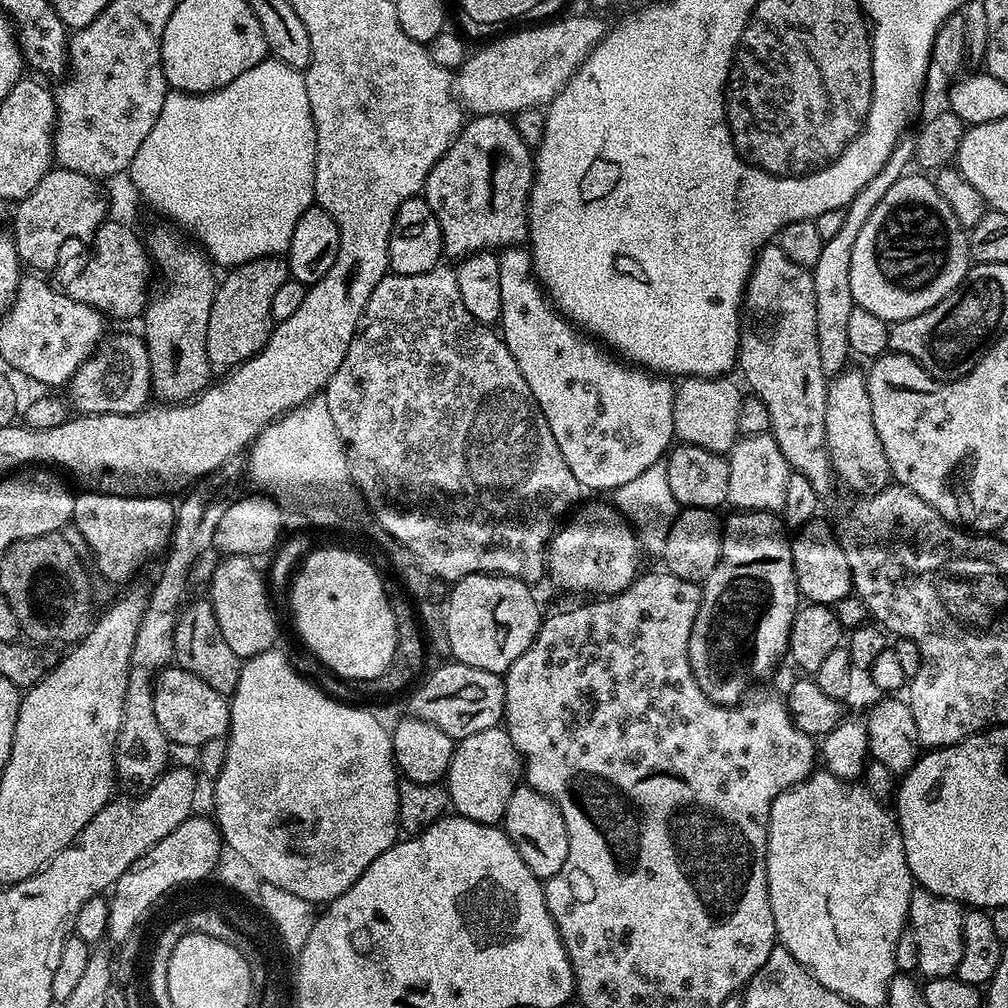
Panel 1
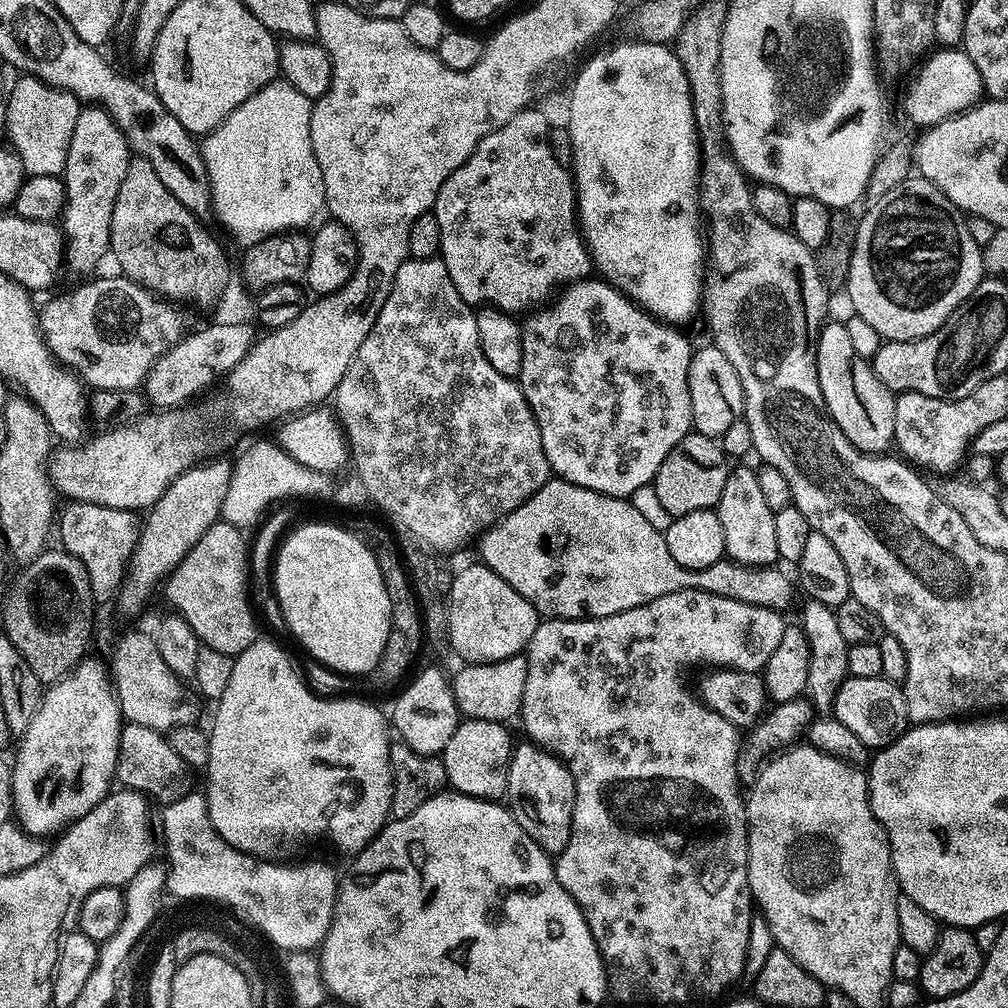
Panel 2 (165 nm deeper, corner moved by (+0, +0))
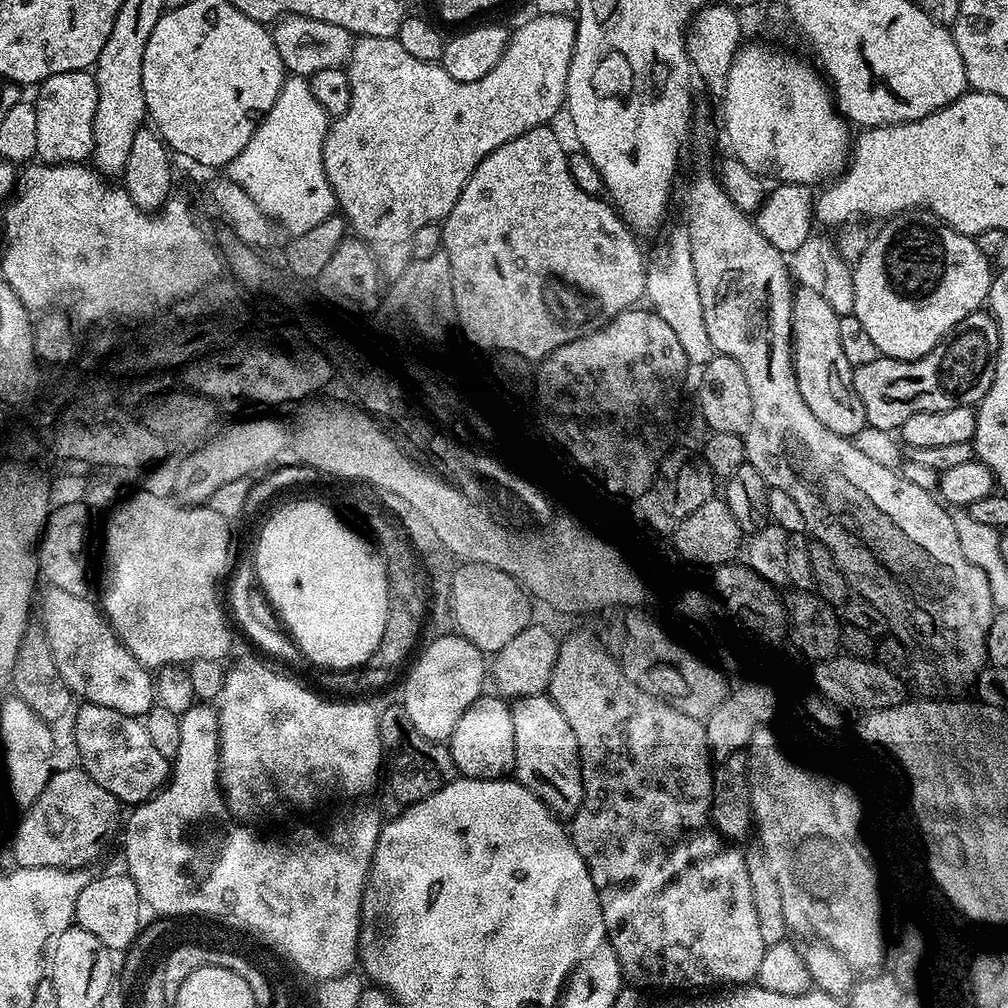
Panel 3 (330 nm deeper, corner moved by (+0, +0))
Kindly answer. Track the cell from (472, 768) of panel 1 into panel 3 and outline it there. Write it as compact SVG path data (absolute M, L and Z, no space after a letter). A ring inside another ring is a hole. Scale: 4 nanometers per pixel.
M482 694L469 706L466 714L458 718L458 726L454 726L446 743L461 777L470 780L507 777L514 769L514 718L511 707L494 694Z

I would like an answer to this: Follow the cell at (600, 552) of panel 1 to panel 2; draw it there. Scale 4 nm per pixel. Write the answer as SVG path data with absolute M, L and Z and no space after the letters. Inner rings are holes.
M549 478L530 499L522 502L522 506L518 506L513 512L509 512L507 516L493 524L479 537L479 544L479 559L483 564L490 570L494 570L494 574L498 574L498 578L502 578L502 582L514 586L514 590L518 590L518 594L522 594L522 598L526 598L526 602L530 602L530 606L534 606L537 614L554 620L586 620L594 616L618 614L622 610L634 610L634 606L654 602L654 598L662 598L662 594L674 594L674 590L686 590L687 588L697 588L706 593L718 594L719 597L734 598L735 601L746 602L748 605L758 605L766 609L786 612L786 609L794 602L794 590L796 591L793 579L791 582L789 576L778 570L779 567L776 566L740 564L727 558L719 560L712 566L704 567L702 570L690 570L686 566L678 566L678 562L674 562L674 557L670 554L670 546L666 546L664 533L654 526L650 526L650 522L646 522L646 518L642 518L642 514L638 514L638 510L634 510L631 499L607 496L601 492L586 490L582 486L574 486L559 478Z

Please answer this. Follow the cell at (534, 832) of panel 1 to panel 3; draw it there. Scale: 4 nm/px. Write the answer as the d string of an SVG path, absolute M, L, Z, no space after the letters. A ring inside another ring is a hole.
M546 694L523 696L521 700L511 705L511 709L514 718L514 778L523 788L533 792L553 816L557 818L575 816L584 797L584 787L578 742L574 742L574 730L570 730L570 724L566 722L566 718L562 718L562 712Z

